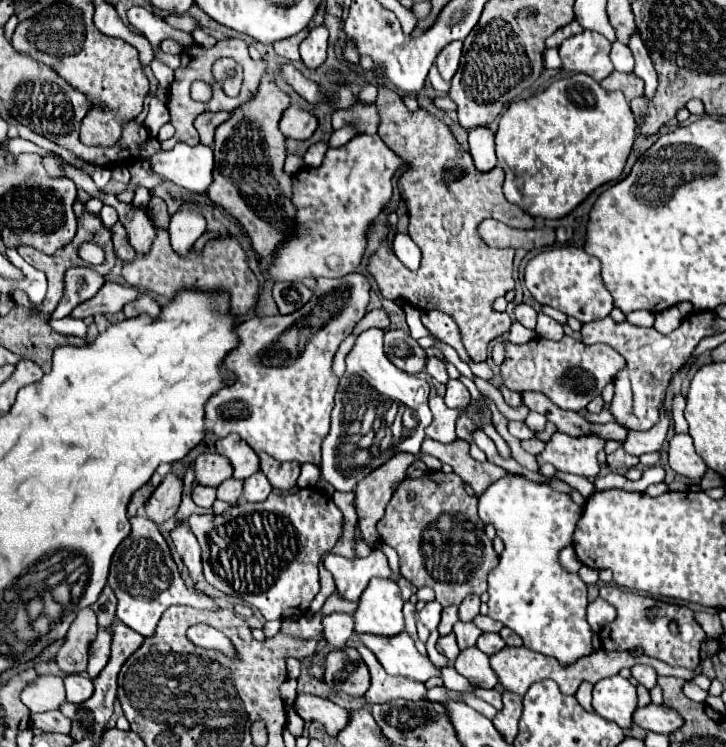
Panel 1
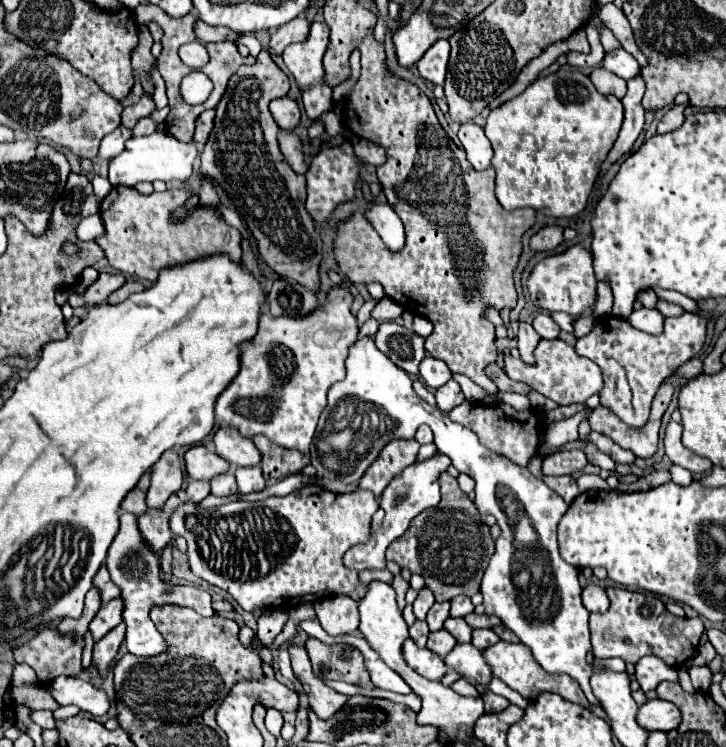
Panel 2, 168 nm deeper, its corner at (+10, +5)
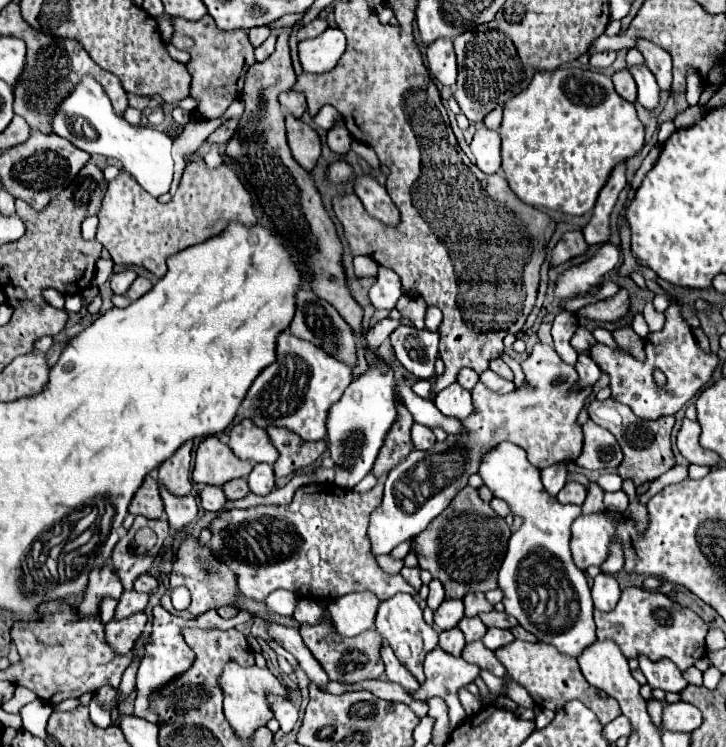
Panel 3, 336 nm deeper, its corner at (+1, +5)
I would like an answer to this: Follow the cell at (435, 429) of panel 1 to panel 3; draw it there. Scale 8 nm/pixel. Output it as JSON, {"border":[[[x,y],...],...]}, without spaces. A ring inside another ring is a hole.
{"border":[[[414,424],[412,428],[412,442],[416,450],[430,450],[436,444],[436,436],[432,432],[432,428],[424,428]]]}

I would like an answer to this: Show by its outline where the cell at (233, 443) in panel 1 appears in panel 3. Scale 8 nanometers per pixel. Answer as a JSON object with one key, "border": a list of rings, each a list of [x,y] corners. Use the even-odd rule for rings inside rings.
{"border":[[[242,420],[236,426],[232,426],[228,446],[238,458],[248,460],[252,464],[274,464],[278,458],[278,452],[272,446],[266,430],[254,426],[250,420]]]}

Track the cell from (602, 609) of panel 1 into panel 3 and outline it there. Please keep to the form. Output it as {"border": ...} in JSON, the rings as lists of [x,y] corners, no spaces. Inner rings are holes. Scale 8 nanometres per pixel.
{"border":[[[598,574],[594,578],[594,586],[592,586],[592,598],[594,598],[594,606],[602,612],[612,610],[618,600],[620,600],[620,588],[614,576],[610,574]]]}

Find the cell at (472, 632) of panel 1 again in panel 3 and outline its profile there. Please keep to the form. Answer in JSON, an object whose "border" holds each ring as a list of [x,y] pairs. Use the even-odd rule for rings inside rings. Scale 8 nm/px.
{"border":[[[476,616],[476,618],[462,618],[458,628],[464,632],[466,636],[466,642],[474,642],[474,640],[480,640],[484,634],[486,634],[486,626],[482,624],[482,620]]]}

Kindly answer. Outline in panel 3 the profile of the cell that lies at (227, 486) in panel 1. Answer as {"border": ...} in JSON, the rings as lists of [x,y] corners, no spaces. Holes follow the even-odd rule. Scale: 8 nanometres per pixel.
{"border":[[[238,478],[238,480],[230,480],[226,484],[222,484],[222,490],[226,494],[226,498],[234,500],[234,498],[244,498],[250,490],[246,484],[246,478]]]}

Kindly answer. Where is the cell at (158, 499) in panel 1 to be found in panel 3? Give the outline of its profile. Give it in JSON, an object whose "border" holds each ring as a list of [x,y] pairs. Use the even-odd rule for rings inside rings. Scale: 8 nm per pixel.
{"border":[[[192,440],[182,444],[178,452],[160,464],[158,468],[158,482],[172,494],[176,496],[186,496],[192,490],[192,472],[190,472],[190,462],[192,462]]]}

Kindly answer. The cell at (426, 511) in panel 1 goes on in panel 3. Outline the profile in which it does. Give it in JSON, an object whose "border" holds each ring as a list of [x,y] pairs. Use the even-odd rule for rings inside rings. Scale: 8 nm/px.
{"border":[[[466,486],[462,488],[462,492],[456,494],[446,512],[442,512],[438,518],[430,522],[430,528],[426,528],[426,532],[420,532],[418,536],[412,538],[412,552],[418,556],[420,568],[428,570],[436,580],[442,582],[446,598],[464,598],[470,592],[488,592],[496,588],[496,574],[504,560],[508,538],[510,528],[504,522],[504,518],[498,516],[486,502],[478,498],[476,488]]]}

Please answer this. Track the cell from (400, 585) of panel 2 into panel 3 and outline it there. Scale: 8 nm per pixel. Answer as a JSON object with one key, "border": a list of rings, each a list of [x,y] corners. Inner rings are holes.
{"border":[[[402,568],[400,574],[408,580],[408,584],[412,584],[412,588],[418,592],[420,586],[422,586],[422,580],[420,580],[420,568]]]}

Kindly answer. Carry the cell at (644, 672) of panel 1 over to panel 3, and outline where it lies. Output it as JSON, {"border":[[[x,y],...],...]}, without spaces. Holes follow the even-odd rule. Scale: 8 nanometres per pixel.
{"border":[[[645,656],[638,657],[640,670],[644,672],[648,684],[652,688],[660,688],[664,692],[680,692],[682,688],[686,688],[686,680],[682,678],[682,672],[674,666],[674,662],[662,658],[662,660],[648,660]]]}

